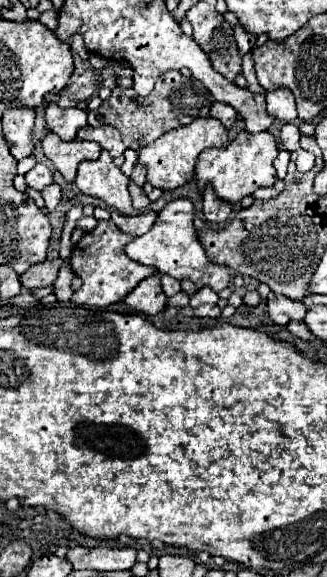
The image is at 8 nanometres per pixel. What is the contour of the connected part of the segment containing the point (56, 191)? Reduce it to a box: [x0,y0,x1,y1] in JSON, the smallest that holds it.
[41,183,62,211]

